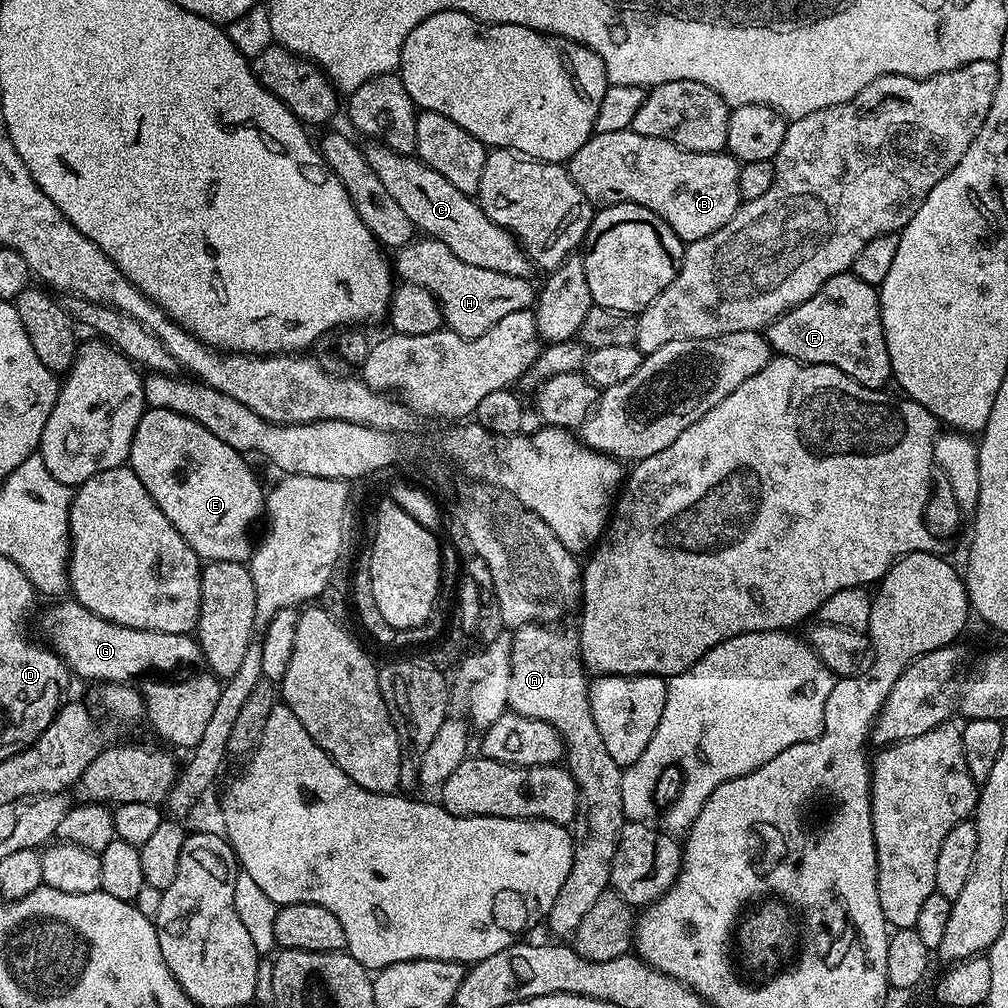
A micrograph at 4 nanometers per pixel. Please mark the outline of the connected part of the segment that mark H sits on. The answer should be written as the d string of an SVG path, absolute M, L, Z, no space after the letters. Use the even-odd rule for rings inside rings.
M413 239L411 244L399 249L395 256L395 275L405 284L417 284L430 290L444 312L445 325L467 340L486 334L486 330L490 330L494 322L502 322L506 314L527 312L533 307L534 284L532 288L531 279L498 274L498 270L482 270L482 266L469 266L450 250L450 246L437 240Z

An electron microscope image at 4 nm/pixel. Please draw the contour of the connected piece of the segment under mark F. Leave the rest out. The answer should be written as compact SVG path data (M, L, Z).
M850 270L830 278L818 294L783 312L768 325L766 339L775 355L794 358L803 364L834 366L867 388L883 389L887 385L884 383L892 380L877 285L862 282Z

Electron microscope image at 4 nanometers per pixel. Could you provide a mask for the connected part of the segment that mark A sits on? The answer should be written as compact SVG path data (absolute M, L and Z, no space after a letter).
M523 624L512 632L508 707L526 718L538 718L538 722L546 722L554 726L554 730L558 730L564 740L567 770L580 791L580 811L574 821L574 858L570 874L562 884L558 898L554 898L554 906L546 917L546 925L548 924L556 938L568 938L576 933L590 906L594 906L594 902L598 902L598 898L602 898L602 894L609 891L610 870L620 832L626 823L622 810L622 769L618 762L614 762L614 758L610 758L610 750L606 750L606 745L602 743L602 734L598 734L598 726L592 721L592 702L588 698L589 683L584 662L580 658L580 645L573 633L571 636L570 633L563 632L560 626L550 624Z

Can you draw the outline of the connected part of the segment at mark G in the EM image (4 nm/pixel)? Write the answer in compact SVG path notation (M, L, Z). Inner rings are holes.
M71 598L46 609L40 616L40 628L44 631L43 639L75 675L77 672L84 680L100 680L104 684L128 684L148 677L172 678L187 673L192 670L187 668L199 665L202 660L195 635L166 634L166 630L138 630L115 624Z

